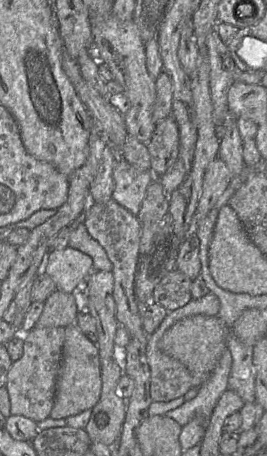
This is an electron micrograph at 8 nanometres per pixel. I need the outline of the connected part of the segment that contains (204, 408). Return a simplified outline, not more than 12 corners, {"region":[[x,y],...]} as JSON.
{"region":[[226,349],[198,395],[165,416],[182,427],[209,422],[228,389],[232,357]]}

